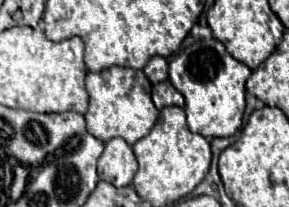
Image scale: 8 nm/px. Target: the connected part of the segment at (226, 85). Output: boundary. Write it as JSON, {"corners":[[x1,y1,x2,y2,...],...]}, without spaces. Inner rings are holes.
{"corners":[[215,38,193,42,169,62,169,80,185,98,189,130,205,138,233,136,241,128,245,112,245,82,249,76,251,70,237,62]]}

